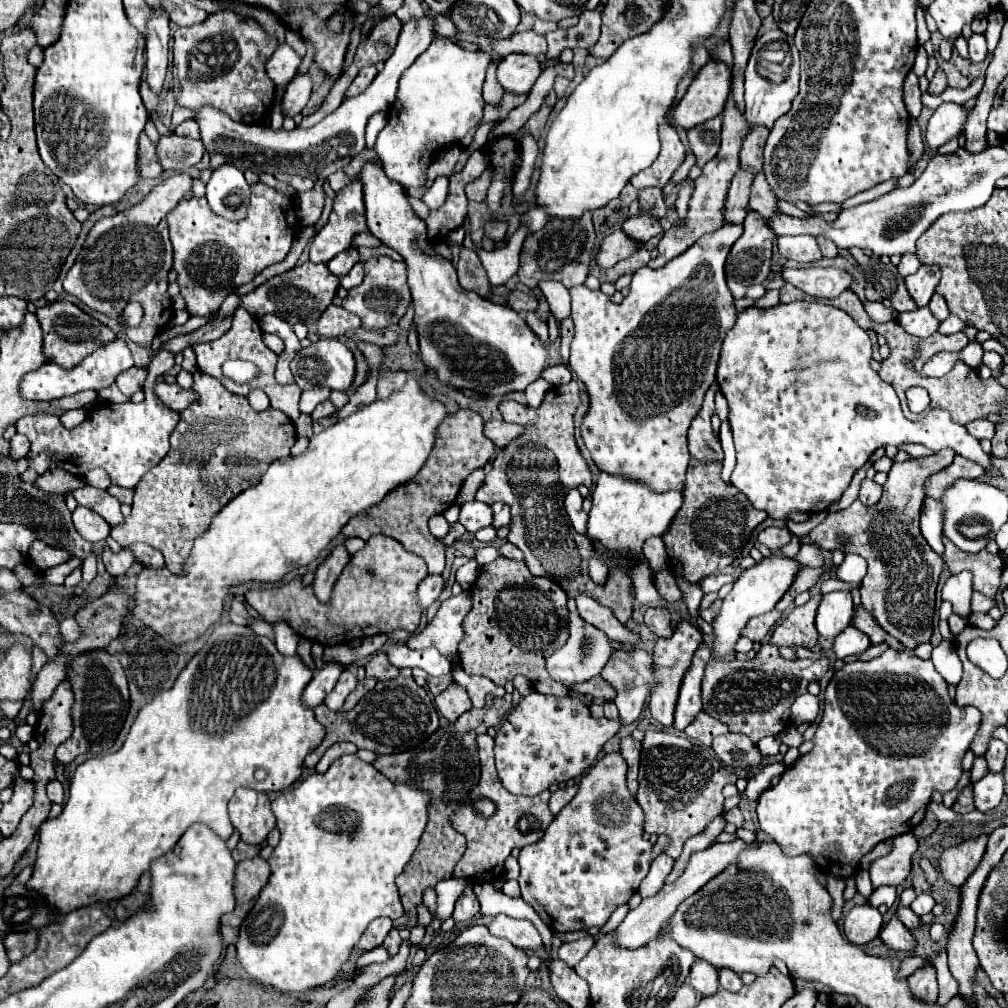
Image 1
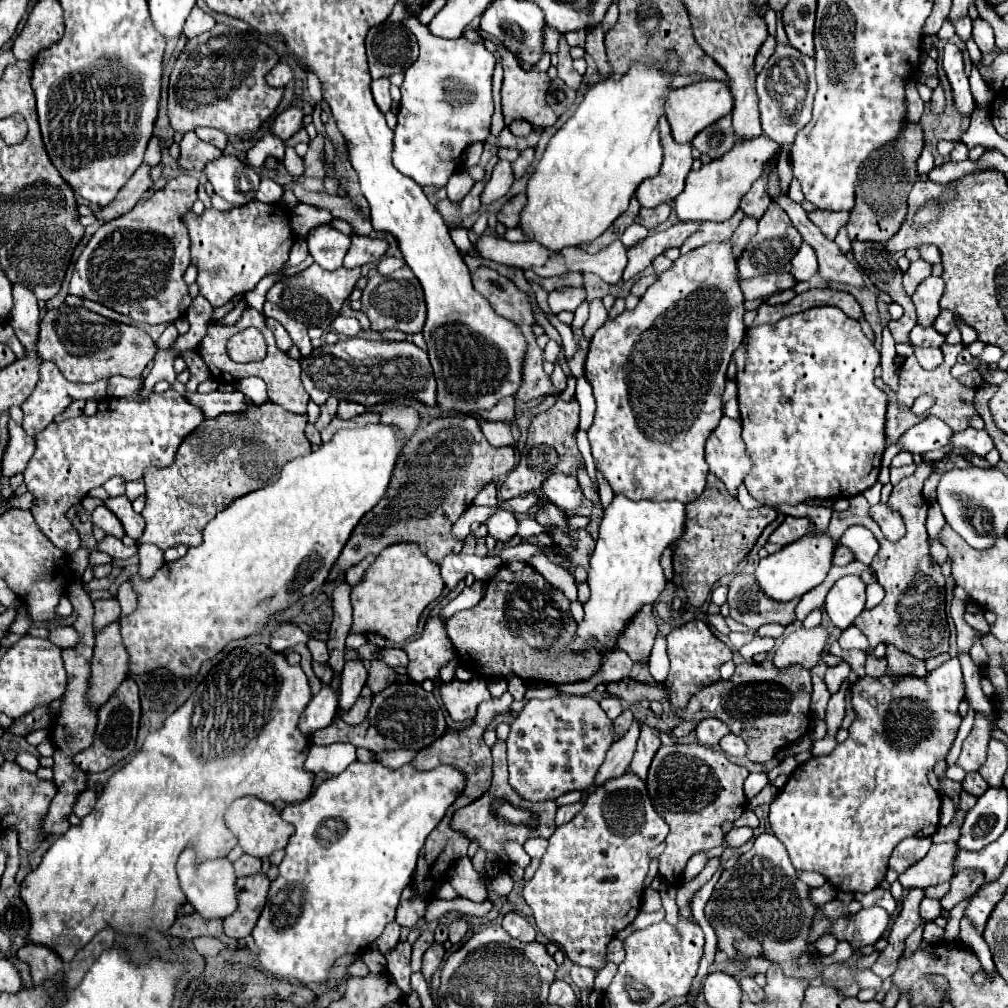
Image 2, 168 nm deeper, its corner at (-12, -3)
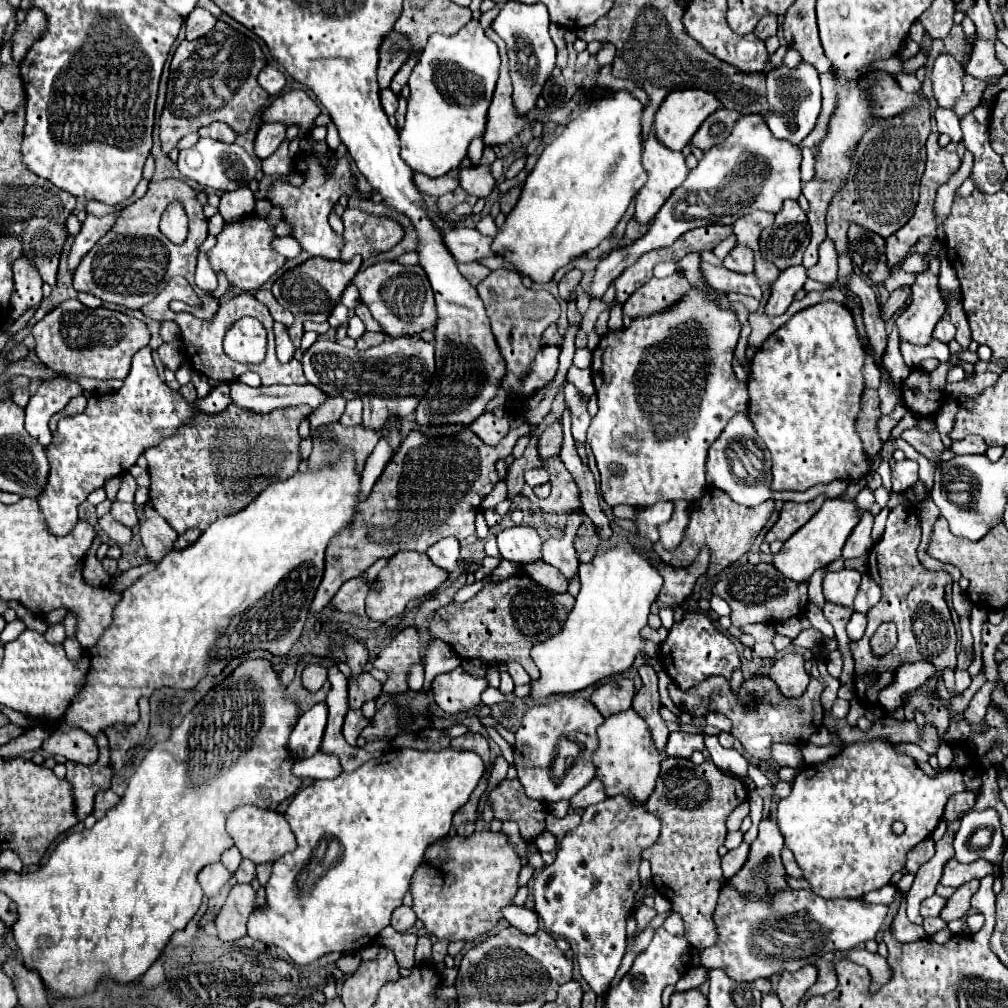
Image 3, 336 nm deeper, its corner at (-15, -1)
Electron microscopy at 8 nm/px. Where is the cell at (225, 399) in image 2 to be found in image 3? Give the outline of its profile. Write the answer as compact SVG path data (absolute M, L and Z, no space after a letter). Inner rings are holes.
M238 380L232 382L230 398L234 406L258 412L258 414L268 414L274 408L284 408L284 406L298 406L298 404L308 404L312 408L320 406L324 402L322 390L316 390L312 384L304 386L258 386L250 388Z

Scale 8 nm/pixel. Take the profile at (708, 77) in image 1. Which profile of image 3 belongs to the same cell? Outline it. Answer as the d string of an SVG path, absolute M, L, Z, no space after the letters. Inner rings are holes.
M682 88L682 90L674 90L670 92L664 102L660 104L656 118L654 118L654 126L656 126L656 136L662 140L662 144L666 144L672 150L682 150L690 138L696 134L696 130L700 128L700 124L714 112L722 108L720 100L714 94L708 94L706 90L700 88Z

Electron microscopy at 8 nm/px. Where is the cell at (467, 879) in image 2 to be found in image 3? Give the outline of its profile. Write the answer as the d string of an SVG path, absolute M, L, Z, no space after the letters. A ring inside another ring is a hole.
M504 906L502 908L502 916L520 932L524 934L536 934L538 930L538 918L532 910L524 908L524 906Z

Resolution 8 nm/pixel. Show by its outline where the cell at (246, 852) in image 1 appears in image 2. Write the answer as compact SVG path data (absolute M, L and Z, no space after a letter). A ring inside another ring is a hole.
M243 854L241 858L237 858L237 860L233 862L233 870L235 870L237 876L251 876L251 874L257 874L257 872L261 872L261 860Z

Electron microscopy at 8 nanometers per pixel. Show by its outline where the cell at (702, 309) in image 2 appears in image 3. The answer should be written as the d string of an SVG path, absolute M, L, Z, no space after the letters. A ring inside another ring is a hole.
M708 282L704 286L692 286L676 304L672 304L664 312L656 312L650 316L640 316L634 318L628 328L622 328L618 332L606 332L592 352L592 378L597 395L598 412L592 418L592 424L588 428L588 444L594 452L600 476L602 476L602 496L610 506L616 504L628 504L628 506L652 506L662 500L700 500L706 490L706 458L708 458L708 448L710 444L718 438L720 430L724 430L728 418L738 412L748 410L748 390L746 382L738 382L734 372L732 372L732 352L736 348L736 342L740 338L740 322L738 316L732 308L720 308L716 298L726 296L726 292L712 288Z

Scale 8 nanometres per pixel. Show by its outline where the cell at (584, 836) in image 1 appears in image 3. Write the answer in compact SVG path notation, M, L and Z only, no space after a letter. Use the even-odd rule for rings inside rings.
M624 794L606 798L600 804L584 808L582 822L562 838L556 860L534 876L534 910L544 922L544 930L552 936L562 936L564 940L576 944L580 974L598 996L602 996L610 988L610 982L626 952L626 918L634 910L634 898L640 890L638 866L642 860L642 852L658 840L660 828L660 818L648 812L644 804L638 804Z

